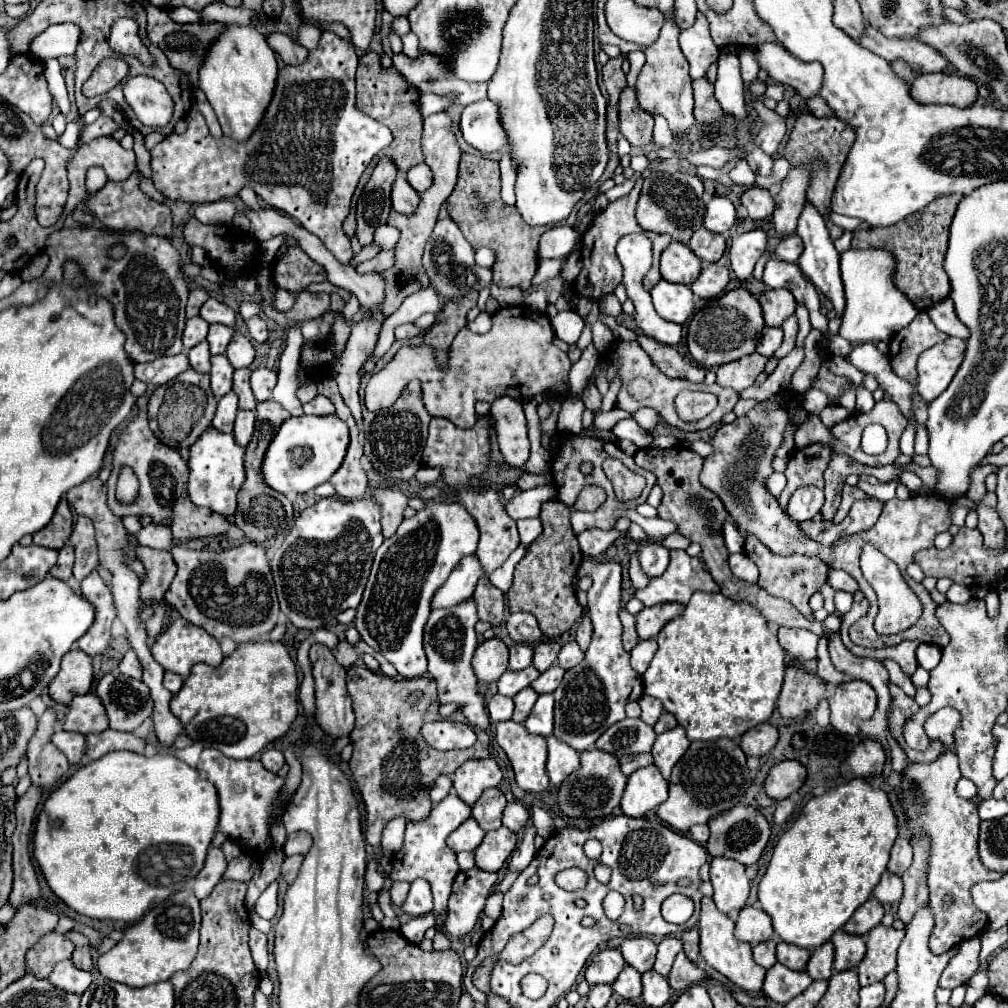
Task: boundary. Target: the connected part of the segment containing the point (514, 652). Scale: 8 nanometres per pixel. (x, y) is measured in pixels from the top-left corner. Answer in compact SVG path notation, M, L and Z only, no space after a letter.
M514 645L510 647L510 669L522 671L532 665L532 645Z

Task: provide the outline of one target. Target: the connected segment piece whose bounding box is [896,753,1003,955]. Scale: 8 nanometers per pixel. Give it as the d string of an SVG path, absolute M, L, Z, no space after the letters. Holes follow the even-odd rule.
M942 753L934 763L908 763L908 769L902 773L900 783L896 785L898 799L908 817L908 827L912 835L926 833L932 839L932 855L928 867L928 889L930 889L930 907L936 917L936 927L930 937L930 951L934 955L946 953L950 947L960 945L964 939L972 939L988 927L988 917L973 903L971 888L978 881L998 880L1003 874L986 869L980 863L978 855L978 809L956 797L956 783L960 779L958 759L954 753ZM946 895L952 897L952 903L946 903Z

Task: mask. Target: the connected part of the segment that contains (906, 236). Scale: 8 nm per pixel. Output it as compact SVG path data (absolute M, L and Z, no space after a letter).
M948 195L942 199L936 199L934 203L926 205L922 211L890 225L890 227L876 227L876 229L856 229L852 247L856 249L868 249L868 247L884 247L896 257L896 273L894 283L896 287L906 293L906 297L920 309L926 311L936 301L948 297L950 283L948 275L942 267L946 245L948 245L948 229L952 223L952 217L956 213L956 207L960 203L960 195Z

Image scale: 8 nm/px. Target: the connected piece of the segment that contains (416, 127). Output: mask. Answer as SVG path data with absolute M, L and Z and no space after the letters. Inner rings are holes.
M368 51L366 55L360 57L358 71L356 71L356 109L362 111L364 115L376 119L378 123L386 125L394 141L386 147L392 149L392 159L398 161L400 171L408 171L410 167L418 165L422 161L422 149L420 149L420 135L422 135L422 117L418 111L418 91L416 87L410 87L394 67L382 69L380 65L380 55ZM398 99L398 101L394 101Z

